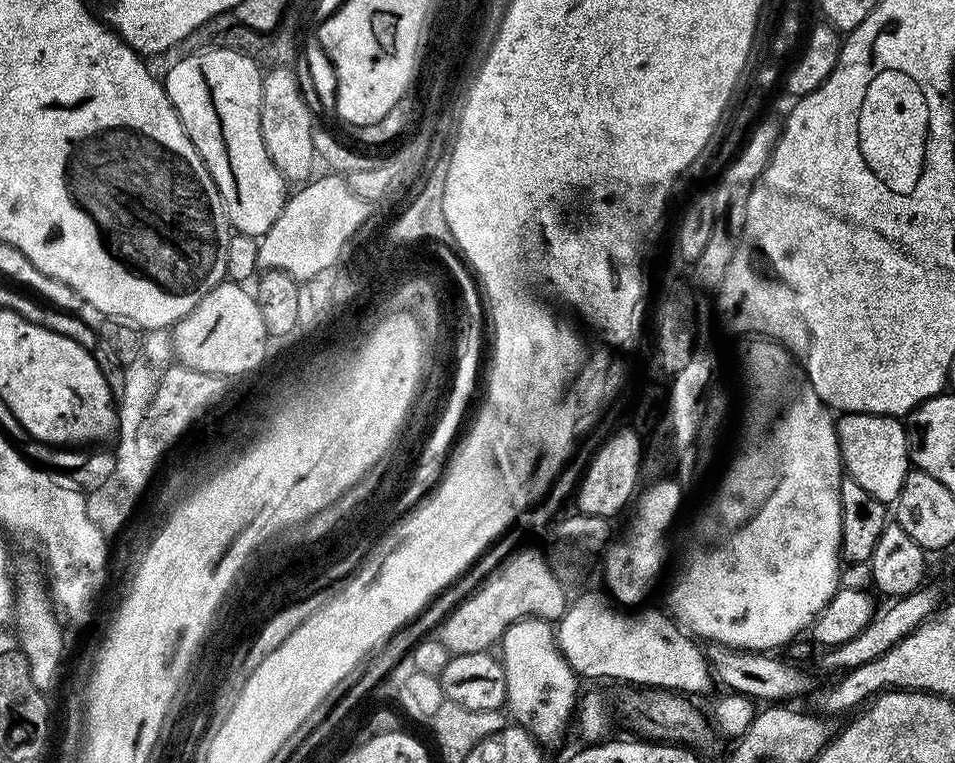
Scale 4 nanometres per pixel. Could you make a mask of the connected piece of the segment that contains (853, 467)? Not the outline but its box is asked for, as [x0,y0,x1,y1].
[836,412,910,505]

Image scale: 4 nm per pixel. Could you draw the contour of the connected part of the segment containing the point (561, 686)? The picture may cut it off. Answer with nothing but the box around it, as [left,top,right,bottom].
[498,618,578,739]

